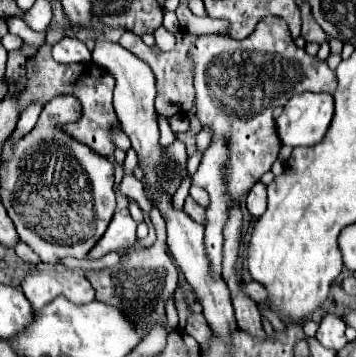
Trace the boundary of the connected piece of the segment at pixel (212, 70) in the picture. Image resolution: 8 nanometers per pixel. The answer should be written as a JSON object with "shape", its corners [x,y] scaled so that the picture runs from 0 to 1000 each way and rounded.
{"shape":[[[739,48],[722,64],[722,81],[677,115],[654,115],[626,98],[565,98],[542,120],[537,154],[548,176],[548,322],[570,356],[593,361],[598,389],[621,389],[643,406],[632,507],[643,518],[643,552],[654,552],[654,597],[632,625],[626,782],[649,815],[671,922],[716,944],[744,944],[722,849],[705,832],[688,832],[688,815],[677,810],[683,793],[660,765],[683,625],[671,569],[733,490],[761,473],[784,434],[789,395],[772,361],[767,305],[795,300],[846,255],[935,261],[947,249],[947,221],[913,171],[862,154],[857,137],[840,137],[823,120],[806,64],[789,48]]]}

